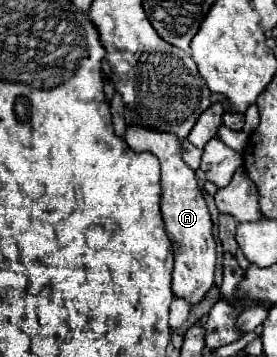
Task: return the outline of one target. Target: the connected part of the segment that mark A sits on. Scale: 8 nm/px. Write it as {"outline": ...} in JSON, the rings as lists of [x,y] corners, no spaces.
{"outline":[[[128,126],[124,140],[136,152],[152,152],[160,160],[162,168],[162,198],[160,210],[174,250],[174,272],[172,272],[172,292],[186,298],[190,304],[198,304],[204,294],[214,284],[214,264],[216,264],[216,242],[212,236],[212,218],[204,200],[204,190],[198,184],[196,172],[182,160],[182,142],[176,134],[166,134],[158,130],[148,130],[142,126]]]}

